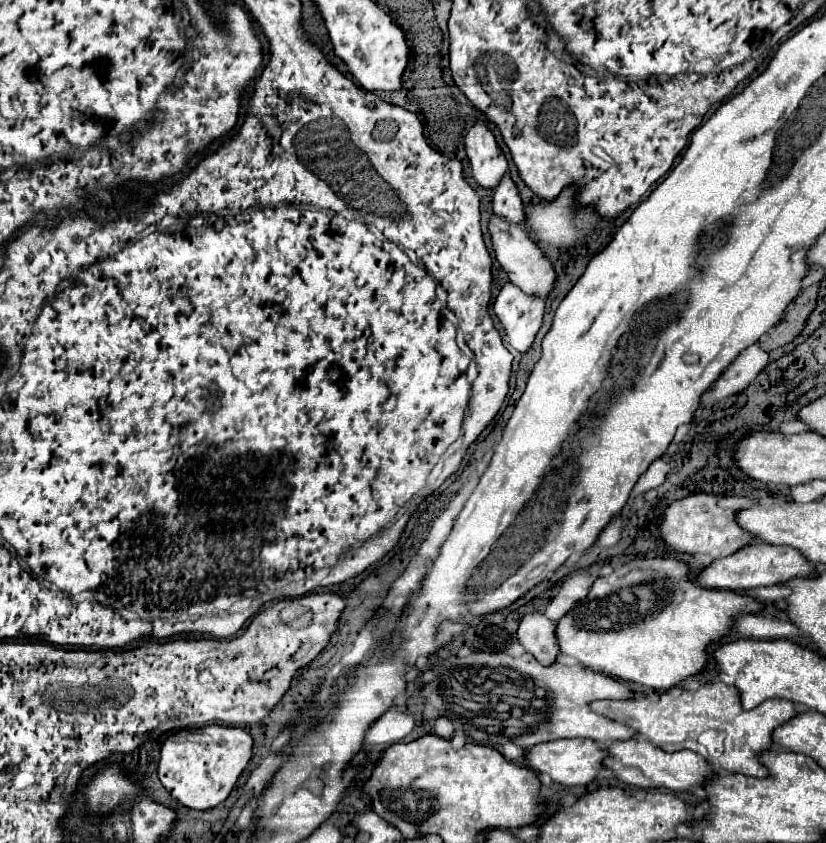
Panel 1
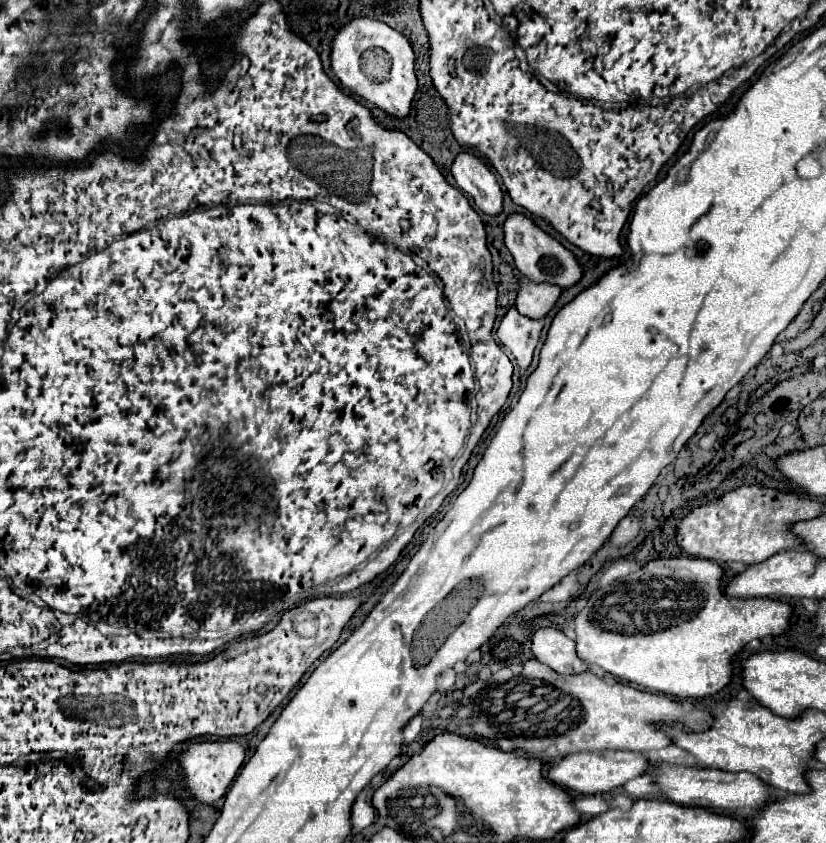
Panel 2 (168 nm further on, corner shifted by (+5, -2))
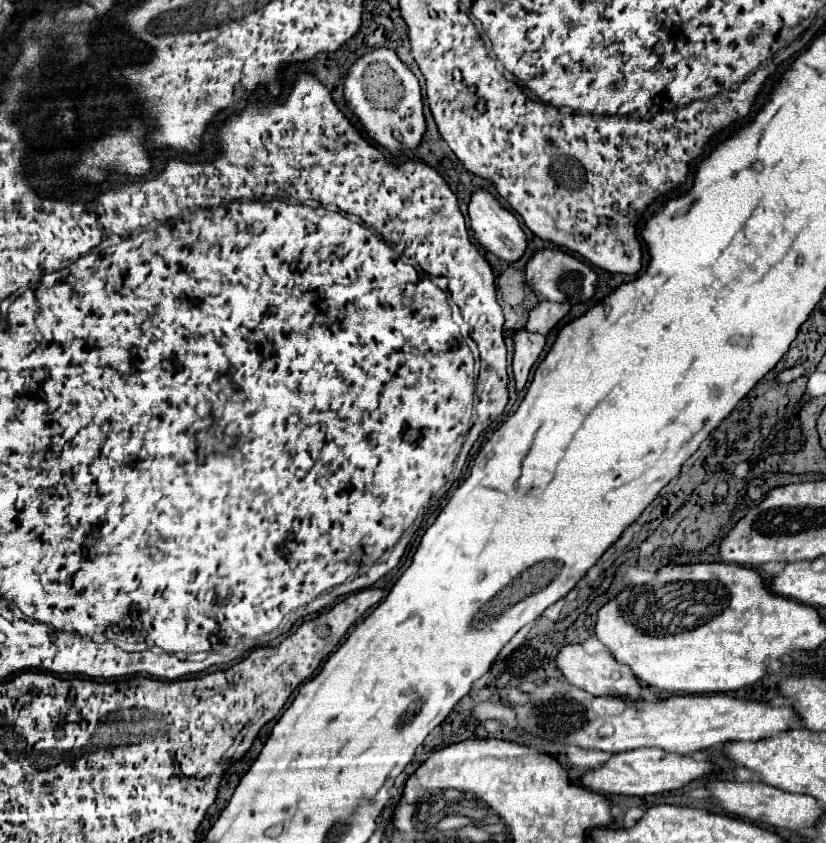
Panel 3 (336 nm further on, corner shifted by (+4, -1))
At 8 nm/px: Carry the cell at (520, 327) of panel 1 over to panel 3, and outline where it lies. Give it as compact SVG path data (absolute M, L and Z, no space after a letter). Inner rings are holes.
M518 329L512 333L512 341L514 341L512 371L514 371L514 379L516 379L516 389L520 391L528 381L532 365L536 363L538 355L544 349L546 337L538 335L538 333L528 333L526 329Z

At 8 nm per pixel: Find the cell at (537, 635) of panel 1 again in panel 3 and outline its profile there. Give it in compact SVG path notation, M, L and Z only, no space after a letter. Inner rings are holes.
M570 643L558 649L556 655L556 667L560 669L560 673L566 677L568 683L588 691L590 695L598 697L598 695L614 695L614 697L628 697L628 699L640 699L640 685L634 679L632 671L620 663L616 663L614 659L610 659L610 653L602 651L602 653L594 653L588 655L582 645L578 643Z

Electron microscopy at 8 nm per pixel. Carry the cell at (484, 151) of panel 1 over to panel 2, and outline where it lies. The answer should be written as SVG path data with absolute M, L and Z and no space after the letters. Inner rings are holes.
M461 152L453 162L453 178L457 186L473 198L477 210L487 216L499 216L503 212L503 192L489 166L473 152Z

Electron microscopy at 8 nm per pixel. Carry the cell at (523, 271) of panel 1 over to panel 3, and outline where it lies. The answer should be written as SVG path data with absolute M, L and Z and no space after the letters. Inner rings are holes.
M540 301L530 313L526 321L526 329L532 333L542 333L548 335L552 327L570 311L568 303L550 303L550 301Z

